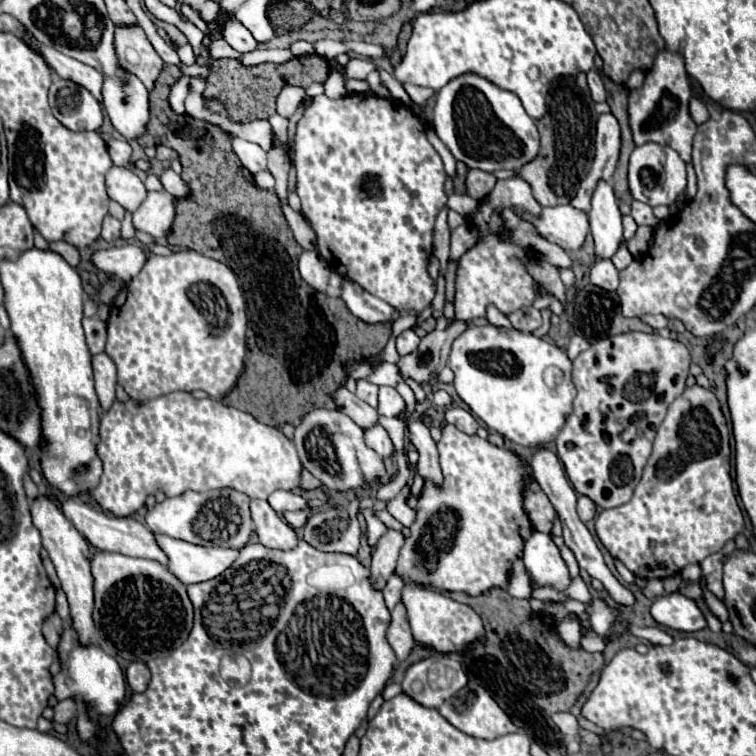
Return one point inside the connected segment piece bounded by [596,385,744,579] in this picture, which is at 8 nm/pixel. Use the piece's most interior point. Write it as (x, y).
(684, 508)

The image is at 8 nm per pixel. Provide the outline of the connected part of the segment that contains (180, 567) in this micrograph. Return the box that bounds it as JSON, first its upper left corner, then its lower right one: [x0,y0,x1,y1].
[156,535,240,585]

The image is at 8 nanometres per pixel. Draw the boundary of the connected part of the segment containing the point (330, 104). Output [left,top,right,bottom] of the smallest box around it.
[294,95,446,311]

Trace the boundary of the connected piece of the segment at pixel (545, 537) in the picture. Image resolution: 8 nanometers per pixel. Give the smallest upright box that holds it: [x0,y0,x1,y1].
[524,533,570,589]

